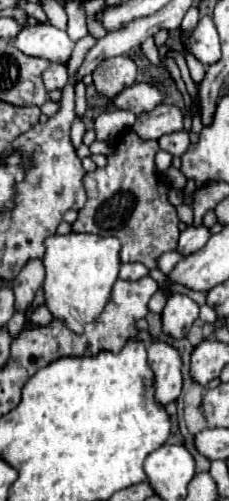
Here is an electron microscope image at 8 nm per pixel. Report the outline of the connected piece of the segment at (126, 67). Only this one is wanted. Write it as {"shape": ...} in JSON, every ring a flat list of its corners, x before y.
{"shape":[[113,57,105,59,95,71,93,71,93,85,99,95,113,101,121,89,135,83,137,77,137,65,131,57]]}

